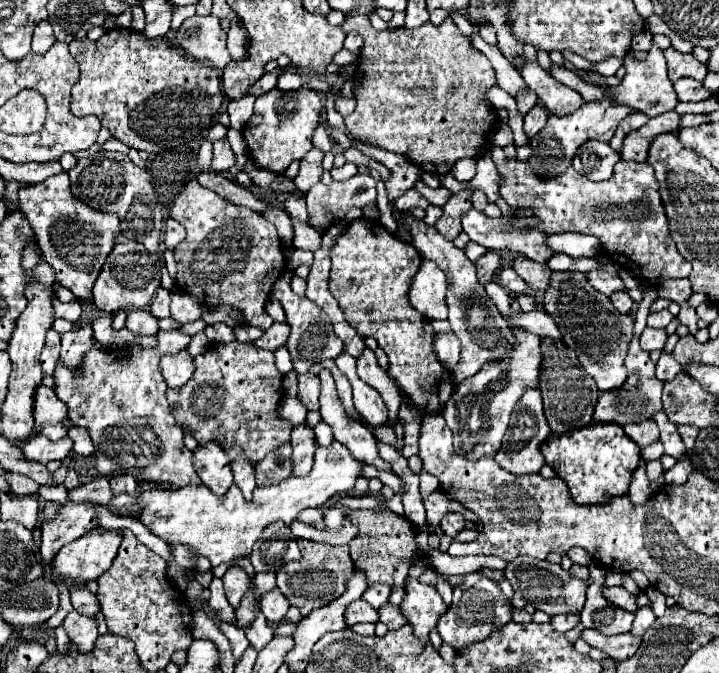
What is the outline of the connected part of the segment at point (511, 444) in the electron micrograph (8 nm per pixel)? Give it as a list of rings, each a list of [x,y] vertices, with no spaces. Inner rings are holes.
[[[529,389],[525,391],[525,395],[519,399],[519,403],[515,405],[513,413],[511,413],[511,423],[509,429],[503,437],[501,449],[495,455],[495,461],[505,469],[511,471],[513,475],[533,475],[539,473],[539,469],[545,465],[545,459],[541,455],[541,443],[549,437],[549,427],[547,427],[547,419],[543,413],[543,401],[541,401],[541,393],[537,389]]]

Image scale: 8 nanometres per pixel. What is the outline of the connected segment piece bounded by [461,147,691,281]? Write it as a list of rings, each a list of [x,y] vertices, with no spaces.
[[[493,147],[491,149],[491,159],[497,165],[497,173],[501,177],[501,195],[507,201],[507,205],[511,207],[513,217],[517,217],[517,213],[521,209],[535,209],[535,217],[539,219],[537,225],[527,225],[527,227],[513,227],[509,217],[498,217],[490,219],[484,213],[471,208],[467,211],[467,215],[463,215],[463,231],[469,235],[471,241],[481,243],[487,249],[493,251],[513,251],[519,255],[525,255],[537,263],[547,263],[557,251],[553,251],[551,247],[547,247],[547,237],[553,233],[585,233],[585,235],[593,235],[599,239],[603,251],[607,253],[607,257],[611,257],[615,263],[627,267],[629,271],[633,271],[635,275],[643,277],[645,281],[665,281],[665,279],[683,279],[689,277],[691,273],[691,263],[685,261],[667,227],[667,217],[663,211],[663,201],[659,203],[659,183],[655,179],[653,167],[649,163],[635,163],[635,161],[623,161],[619,159],[619,163],[615,165],[613,177],[601,183],[593,183],[589,179],[585,179],[583,175],[579,175],[573,167],[569,167],[563,175],[551,177],[551,179],[543,179],[539,177],[531,165],[525,161],[517,161],[507,159],[503,153],[503,147]]]

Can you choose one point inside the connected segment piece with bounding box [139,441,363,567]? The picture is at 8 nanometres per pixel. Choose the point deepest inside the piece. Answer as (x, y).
(223, 528)

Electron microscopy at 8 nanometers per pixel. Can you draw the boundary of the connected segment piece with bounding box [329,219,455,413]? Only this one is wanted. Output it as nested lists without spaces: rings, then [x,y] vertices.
[[[355,219],[351,221],[343,233],[335,239],[331,249],[331,277],[329,277],[329,291],[337,299],[345,319],[357,329],[361,337],[375,337],[379,347],[389,357],[389,377],[399,385],[401,393],[407,401],[411,401],[417,409],[425,413],[439,413],[445,403],[451,399],[455,385],[451,381],[451,373],[439,363],[433,351],[435,331],[431,321],[415,311],[409,303],[409,285],[421,265],[421,255],[415,251],[413,245],[401,241],[399,237],[391,235],[377,219]]]

